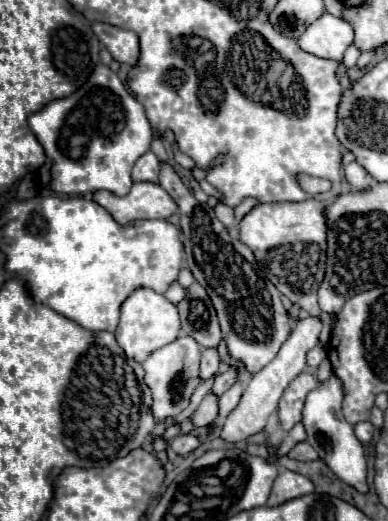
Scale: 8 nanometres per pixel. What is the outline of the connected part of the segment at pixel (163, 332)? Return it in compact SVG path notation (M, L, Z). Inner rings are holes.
M136 288L120 306L116 340L124 348L126 356L136 362L144 362L150 356L150 352L170 344L172 340L178 338L178 334L180 334L180 318L176 306L170 300L166 300L166 296L150 288Z

